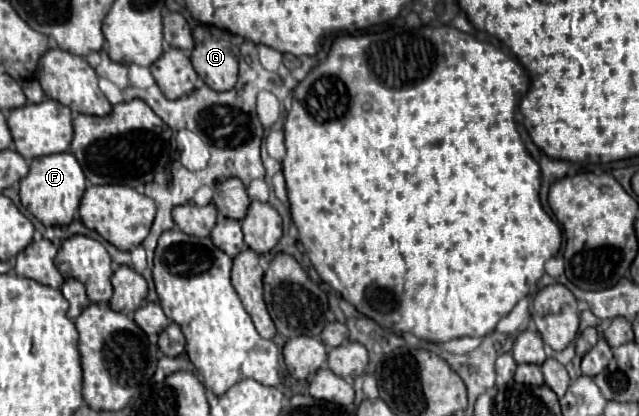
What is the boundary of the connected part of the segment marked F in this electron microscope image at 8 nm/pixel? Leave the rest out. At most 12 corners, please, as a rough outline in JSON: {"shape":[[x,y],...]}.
{"shape":[[70,152],[32,160],[22,206],[44,226],[74,220],[86,176]]}

